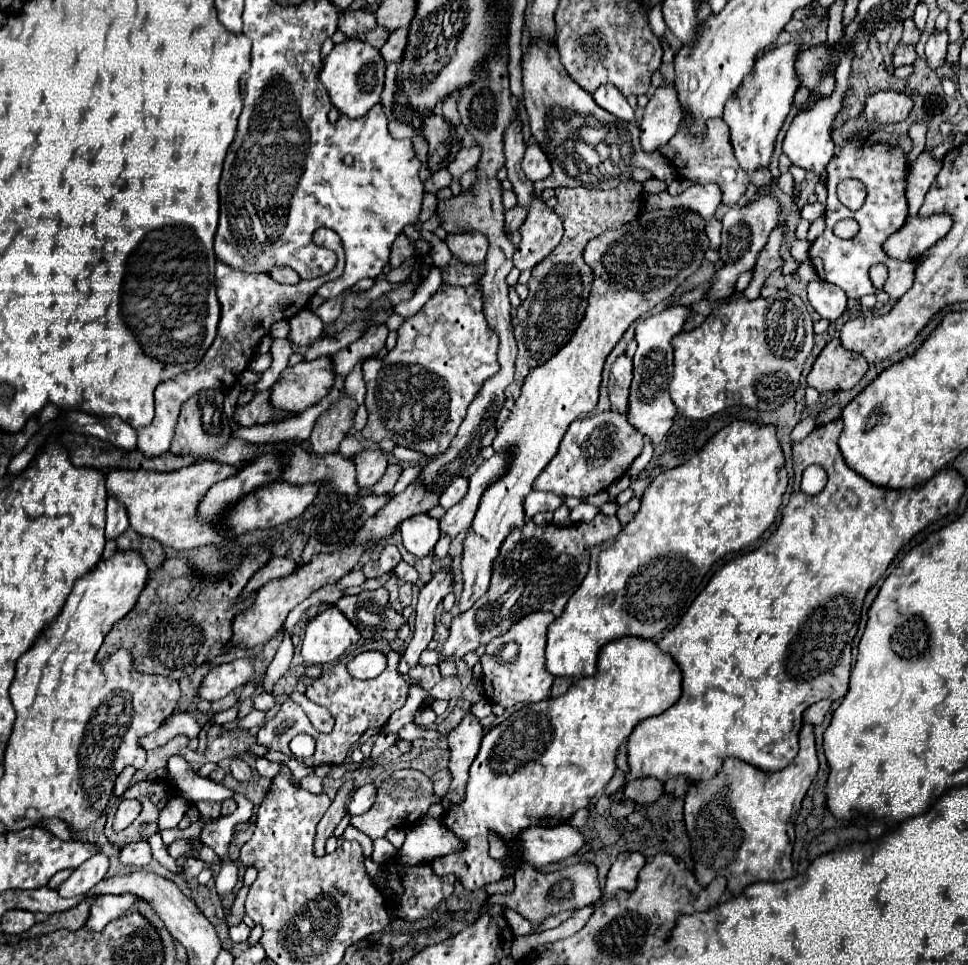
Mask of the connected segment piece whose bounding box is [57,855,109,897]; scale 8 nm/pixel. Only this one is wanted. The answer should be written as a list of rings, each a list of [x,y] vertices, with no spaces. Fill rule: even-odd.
[[[93,855],[83,865],[79,865],[67,881],[63,881],[57,889],[61,897],[77,897],[85,895],[91,887],[95,887],[107,873],[109,859],[105,855]]]

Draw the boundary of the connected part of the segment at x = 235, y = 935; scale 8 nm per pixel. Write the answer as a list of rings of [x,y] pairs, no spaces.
[[[239,923],[229,929],[229,935],[231,935],[233,943],[247,943],[249,941],[249,927],[245,923]]]

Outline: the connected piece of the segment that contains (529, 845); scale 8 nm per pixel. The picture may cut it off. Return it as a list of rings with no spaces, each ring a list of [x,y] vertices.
[[[569,823],[551,829],[525,829],[519,837],[523,861],[545,867],[549,863],[573,857],[585,847],[585,835]]]

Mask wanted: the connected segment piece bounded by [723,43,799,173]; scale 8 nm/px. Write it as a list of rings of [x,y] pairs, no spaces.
[[[797,43],[769,49],[755,63],[755,75],[747,77],[747,85],[743,85],[743,97],[739,97],[739,101],[727,101],[727,113],[723,115],[723,119],[731,129],[731,135],[733,135],[731,145],[745,173],[755,173],[759,169],[769,167],[775,137],[785,117],[791,111],[793,95],[799,87],[799,81],[795,81],[795,69],[793,69],[795,53],[799,53]]]

